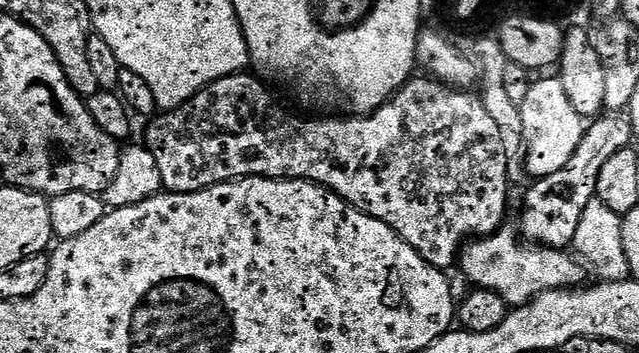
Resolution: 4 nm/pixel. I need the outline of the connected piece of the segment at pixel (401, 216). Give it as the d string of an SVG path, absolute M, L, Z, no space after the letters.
M251 72L230 74L221 80L211 82L203 90L199 90L184 105L176 110L169 110L152 117L147 130L145 145L153 157L157 159L157 168L161 172L163 190L172 194L188 194L198 190L208 190L222 182L238 182L240 178L294 178L300 182L316 182L327 190L332 190L339 198L344 198L353 208L381 220L405 244L409 244L430 265L438 270L450 271L450 266L460 261L461 251L465 244L472 239L486 238L488 234L495 233L504 225L503 217L507 214L507 190L509 183L506 174L505 143L501 140L501 130L497 128L495 120L489 116L482 97L474 98L471 92L463 88L447 85L446 82L436 80L431 76L412 77L402 89L385 103L380 110L374 110L370 116L311 116L315 118L298 118L290 114L277 99L271 95L272 87L264 79Z

